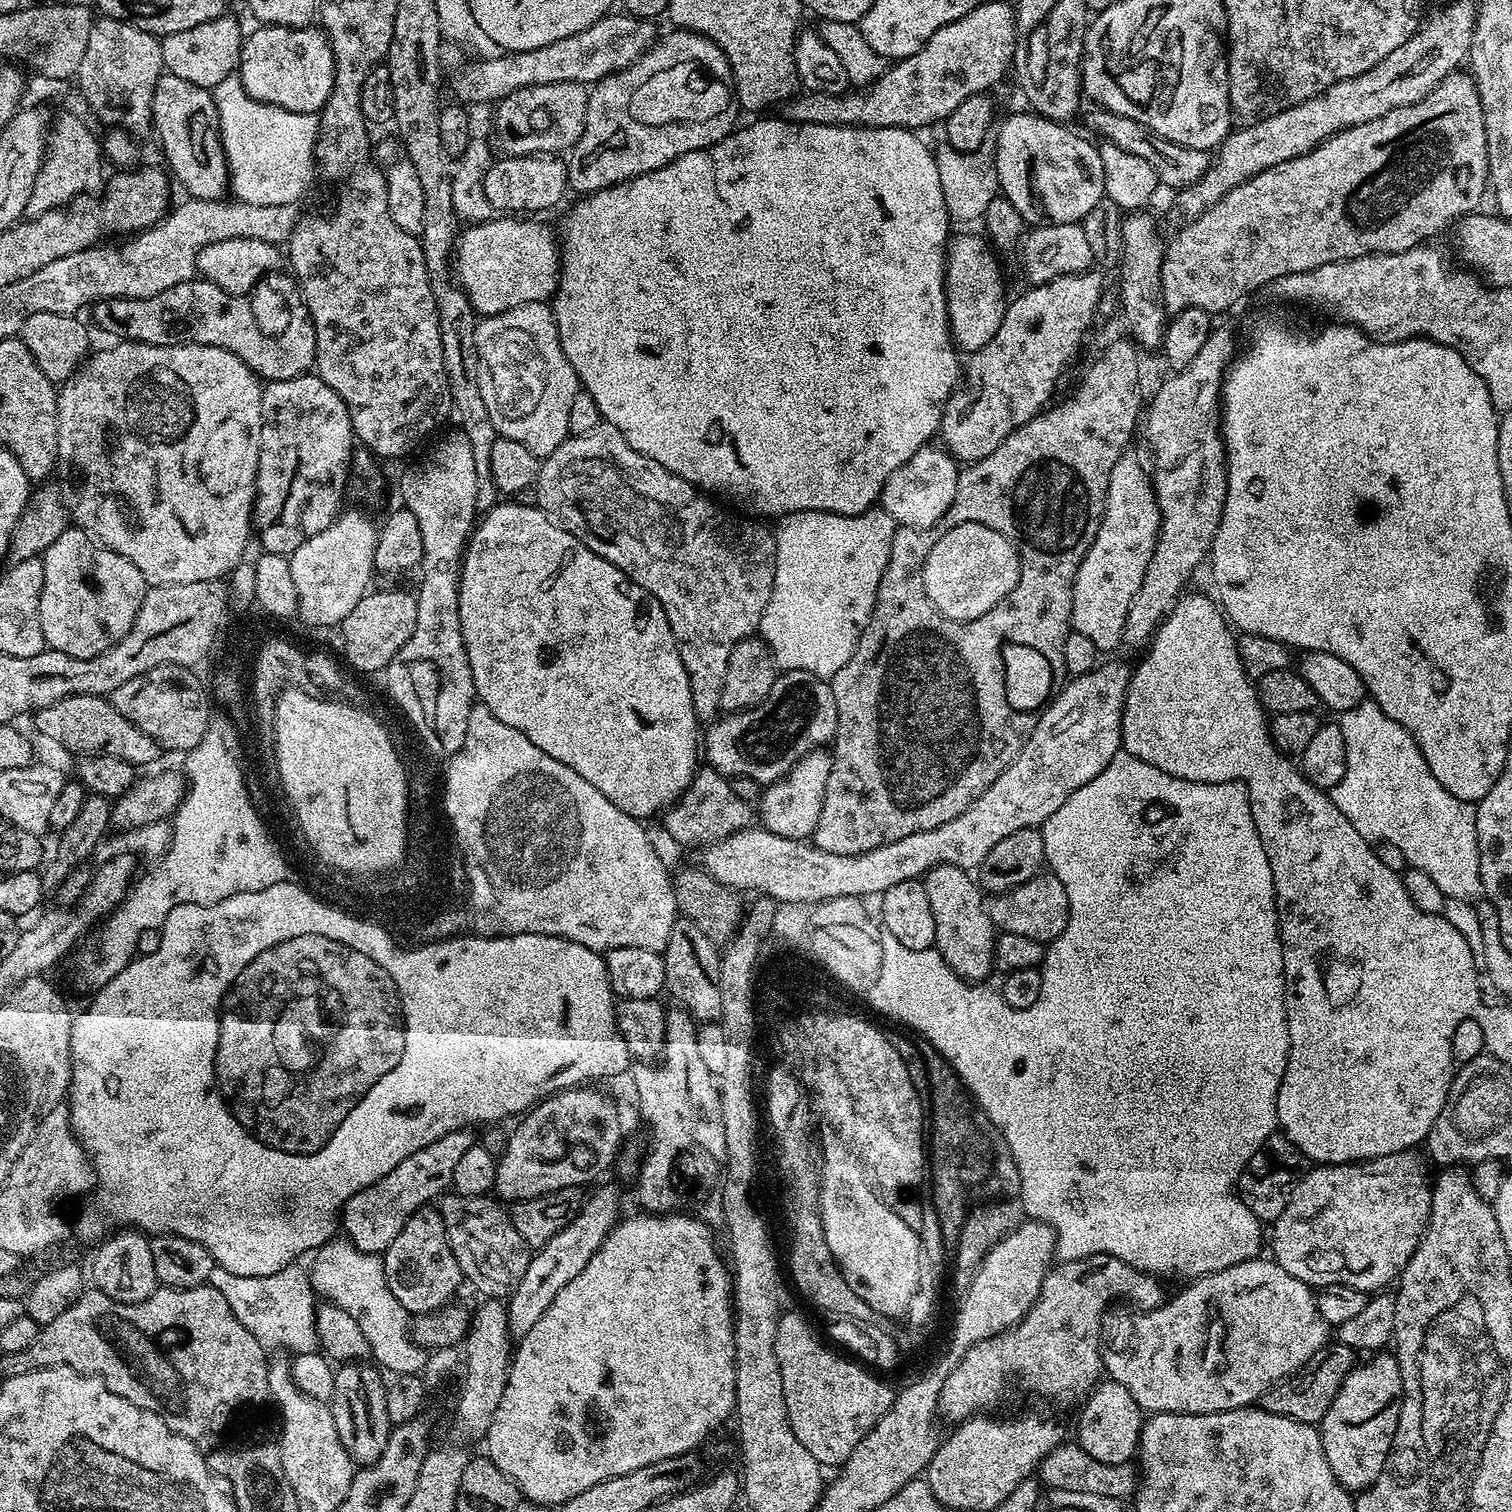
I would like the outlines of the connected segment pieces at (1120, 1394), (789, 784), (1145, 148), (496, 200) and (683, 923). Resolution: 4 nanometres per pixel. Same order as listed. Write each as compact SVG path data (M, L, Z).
M1104 1378L1088 1393L1083 1401L1080 1421L1076 1424L1076 1436L1080 1448L1098 1458L1098 1462L1111 1464L1129 1463L1137 1455L1140 1446L1140 1427L1144 1424L1145 1413L1134 1402L1130 1390L1110 1378Z
M817 750L804 756L775 784L767 785L758 801L759 823L782 838L807 841L815 833L818 818L822 814L826 778L830 774L831 765L831 751Z
M1099 106L1091 109L1093 112L1088 116L1089 133L1097 132L1101 141L1118 146L1126 150L1126 154L1134 154L1142 158L1154 170L1157 181L1173 190L1181 190L1190 187L1199 181L1207 170L1210 163L1210 156L1203 148L1187 148L1181 144L1170 142L1162 138L1154 130L1142 126L1142 122L1134 122L1134 118L1126 118L1122 114L1107 112Z
M552 154L538 156L509 156L497 159L484 178L484 194L488 206L500 214L540 214L552 208L568 187L568 166Z
M678 918L670 930L670 942L663 950L667 991L676 995L675 1003L685 1008L697 1022L716 1022L720 1020L722 994L720 993L721 949L712 943L694 922Z

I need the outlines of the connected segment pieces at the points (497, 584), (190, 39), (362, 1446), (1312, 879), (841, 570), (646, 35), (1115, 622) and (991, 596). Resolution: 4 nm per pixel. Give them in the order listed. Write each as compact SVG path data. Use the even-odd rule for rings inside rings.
M498 502L491 510L483 513L464 550L460 566L460 625L479 703L486 705L494 718L506 722L506 726L522 730L526 738L530 738L530 742L538 746L538 750L546 750L550 758L558 758L558 762L562 762L562 766L570 766L574 774L582 774L582 778L586 778L590 786L602 790L602 794L606 794L606 798L610 798L610 802L614 802L618 810L644 822L647 821L647 816L659 817L688 789L698 771L696 756L698 760L698 753L702 748L702 728L694 714L690 678L686 674L686 666L682 666L682 654L678 654L674 630L670 630L666 610L662 610L654 594L642 590L642 586L622 574L618 566L594 554L594 550L574 538L574 534L556 523L547 512L538 506L531 508L513 502Z
M232 14L202 22L202 26L194 26L190 30L175 32L160 40L164 72L174 78L183 78L186 82L194 82L194 86L215 90L225 78L237 71L241 43L240 24Z
M344 1362L335 1369L334 1394L330 1407L334 1414L334 1426L343 1448L359 1467L368 1467L382 1456L394 1422L388 1417L389 1389L380 1381L379 1367L368 1362Z
M1190 592L1181 595L1173 604L1171 612L1160 621L1154 632L1156 637L1148 648L1148 657L1140 665L1135 665L1124 699L1120 727L1123 751L1142 762L1153 764L1155 768L1174 778L1199 784L1221 784L1239 780L1247 787L1254 826L1262 838L1262 850L1266 850L1266 858L1270 858L1270 870L1274 874L1276 915L1280 921L1280 940L1284 944L1284 1005L1290 1046L1286 1070L1282 1074L1276 1099L1276 1122L1279 1131L1287 1136L1290 1142L1294 1142L1294 1146L1298 1146L1298 1150L1302 1150L1302 1154L1312 1162L1363 1162L1415 1149L1415 1144L1423 1145L1427 1141L1428 1131L1434 1126L1438 1114L1442 1114L1442 1106L1452 1085L1454 1061L1450 1054L1450 1038L1454 1038L1454 1026L1475 1017L1476 1011L1482 1006L1482 976L1478 971L1477 957L1476 960L1472 957L1472 948L1468 945L1467 938L1446 917L1423 912L1412 901L1407 886L1400 881L1401 873L1390 870L1390 866L1385 866L1376 857L1376 848L1366 838L1362 838L1362 834L1358 834L1350 818L1342 814L1339 803L1333 797L1331 800L1328 797L1331 795L1325 789L1311 784L1303 771L1297 765L1295 768L1292 765L1295 763L1276 748L1276 743L1272 741L1269 717L1260 704L1256 684L1246 674L1240 657L1240 646L1237 637L1232 637L1233 629L1229 621L1211 595L1199 596L1196 592Z
M873 506L860 516L847 516L846 514L834 514L833 512L791 512L788 516L779 517L780 529L775 529L776 537L776 577L770 594L770 602L762 614L758 632L765 644L772 652L772 660L777 669L789 672L790 670L806 670L816 676L831 678L854 654L854 650L860 641L860 635L870 622L872 611L876 605L878 586L882 582L882 576L890 562L890 546L894 542L894 534L897 530L896 519L882 506Z
M619 15L604 16L586 30L578 30L578 34L558 38L558 42L550 42L550 46L538 46L538 50L501 51L498 58L475 59L469 68L456 68L449 76L447 73L447 91L449 88L461 105L492 106L526 86L546 86L554 82L574 82L585 86L597 84L602 78L629 68L658 39L658 31L656 32L652 25L655 23L651 19Z
M1125 451L1114 470L1110 470L1108 491L1104 494L1104 516L1098 534L1086 550L1078 566L1072 587L1071 627L1086 634L1101 653L1120 644L1126 635L1126 614L1134 602L1134 594L1144 581L1146 570L1156 549L1160 533L1160 511L1152 488L1149 469L1132 453Z
M963 523L948 530L928 549L924 563L924 589L928 600L947 620L977 620L1010 594L1020 577L1020 556L996 528Z

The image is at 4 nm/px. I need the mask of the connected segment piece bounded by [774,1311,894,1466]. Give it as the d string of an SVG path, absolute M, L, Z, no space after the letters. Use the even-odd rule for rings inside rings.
M785 1311L777 1322L774 1351L782 1374L786 1414L798 1442L814 1454L821 1466L843 1465L858 1442L862 1442L882 1414L890 1410L894 1388L886 1381L871 1376L866 1369L859 1368L855 1359L847 1360L831 1352L816 1337L807 1318L796 1312Z

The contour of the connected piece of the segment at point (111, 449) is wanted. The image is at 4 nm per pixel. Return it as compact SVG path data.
M116 342L113 348L104 348L100 353L89 355L88 359L77 368L76 373L59 385L56 394L56 429L58 430L58 442L56 443L56 455L61 461L73 464L84 475L84 485L80 488L80 497L70 508L70 516L75 527L87 532L93 540L109 548L111 552L117 552L126 557L144 575L145 585L157 588L167 584L181 584L182 582L206 582L207 580L219 580L227 577L232 567L240 558L245 556L248 544L248 535L254 532L252 519L252 505L256 502L256 471L258 470L258 454L260 453L260 439L262 438L262 384L256 373L249 370L246 362L238 358L230 350L222 350L218 346L206 346L205 344L142 344L139 342Z

